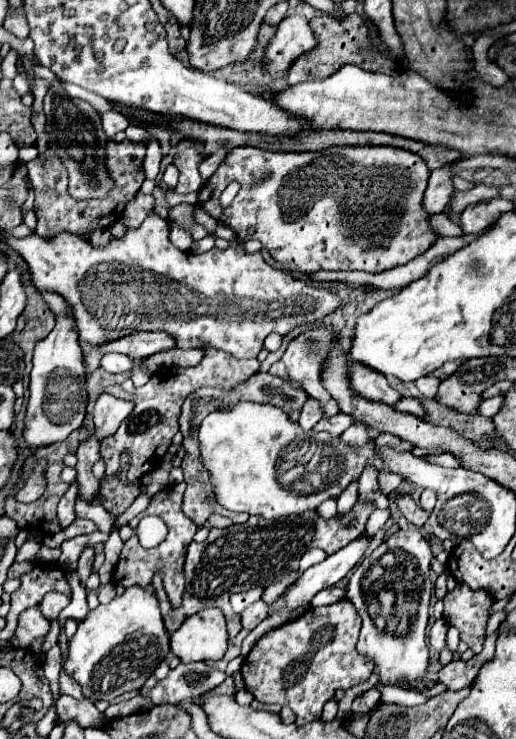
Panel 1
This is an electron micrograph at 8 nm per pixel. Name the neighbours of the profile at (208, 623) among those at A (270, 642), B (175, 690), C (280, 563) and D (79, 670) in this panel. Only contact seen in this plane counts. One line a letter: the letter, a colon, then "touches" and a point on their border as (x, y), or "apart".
A: apart
B: touches (194, 661)
C: touches (201, 610)
D: touches (169, 644)

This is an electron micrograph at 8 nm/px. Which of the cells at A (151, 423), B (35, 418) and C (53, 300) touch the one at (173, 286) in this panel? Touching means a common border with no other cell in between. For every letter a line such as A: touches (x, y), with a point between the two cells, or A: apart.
A: touches (228, 352)
B: touches (77, 328)
C: touches (58, 293)

